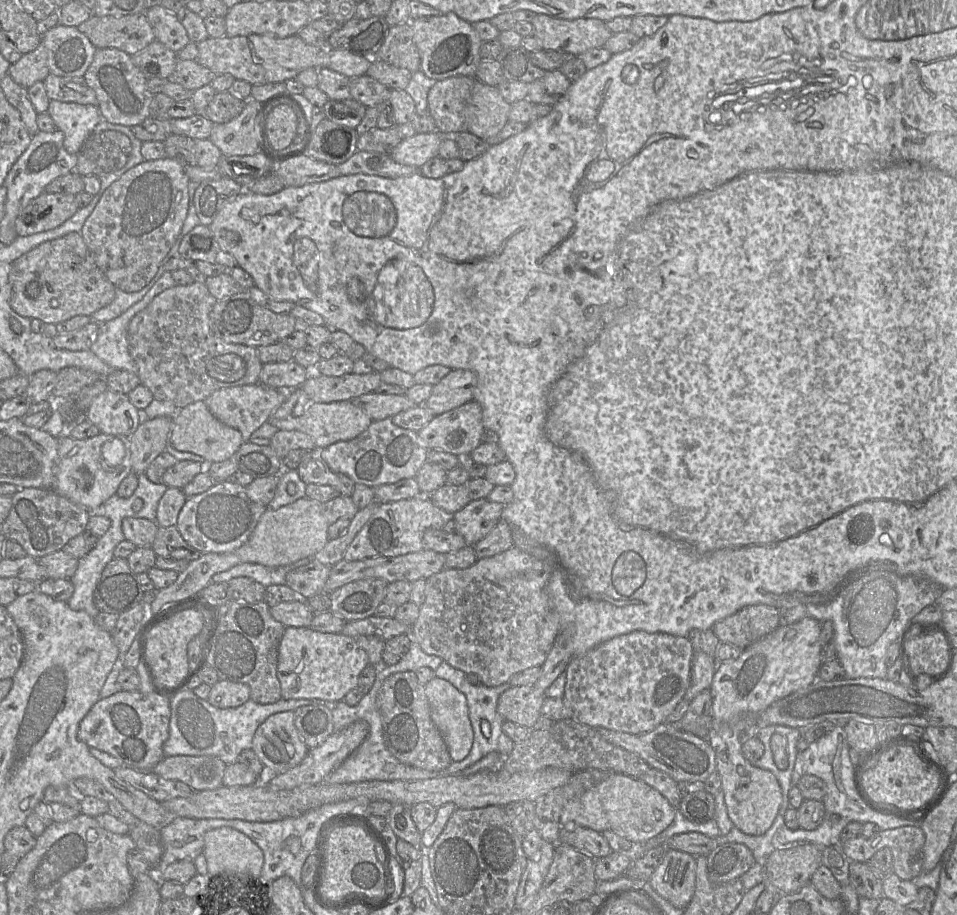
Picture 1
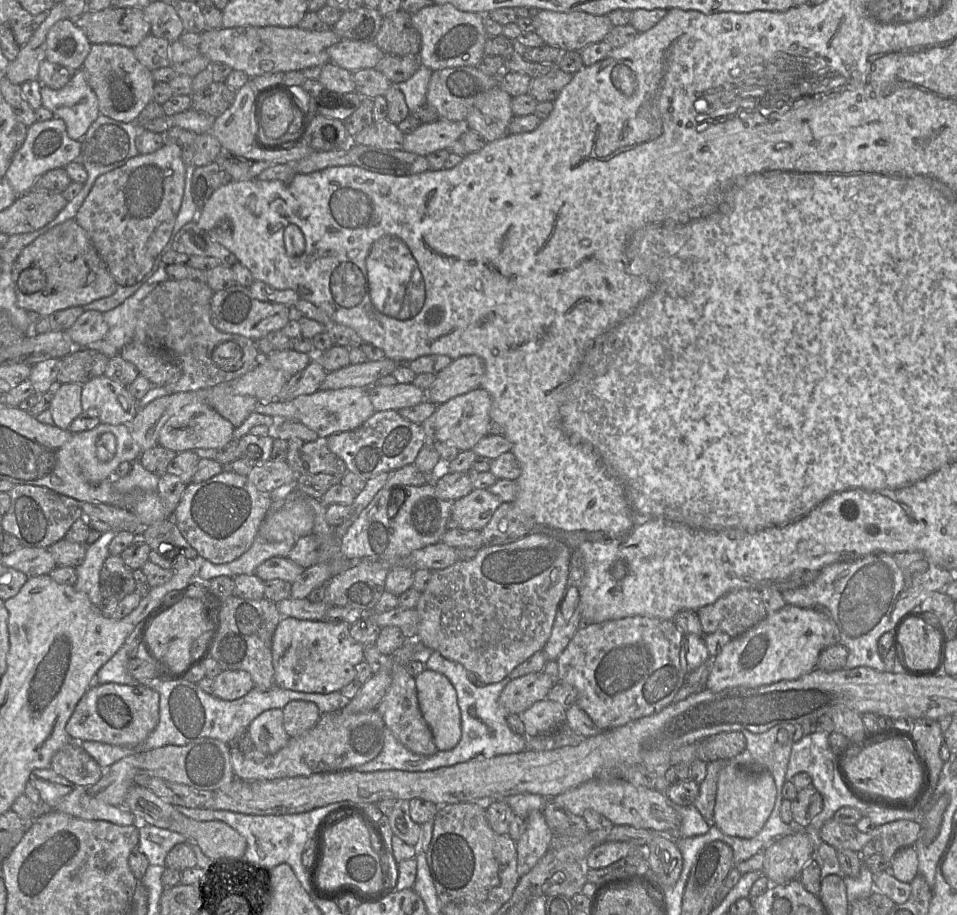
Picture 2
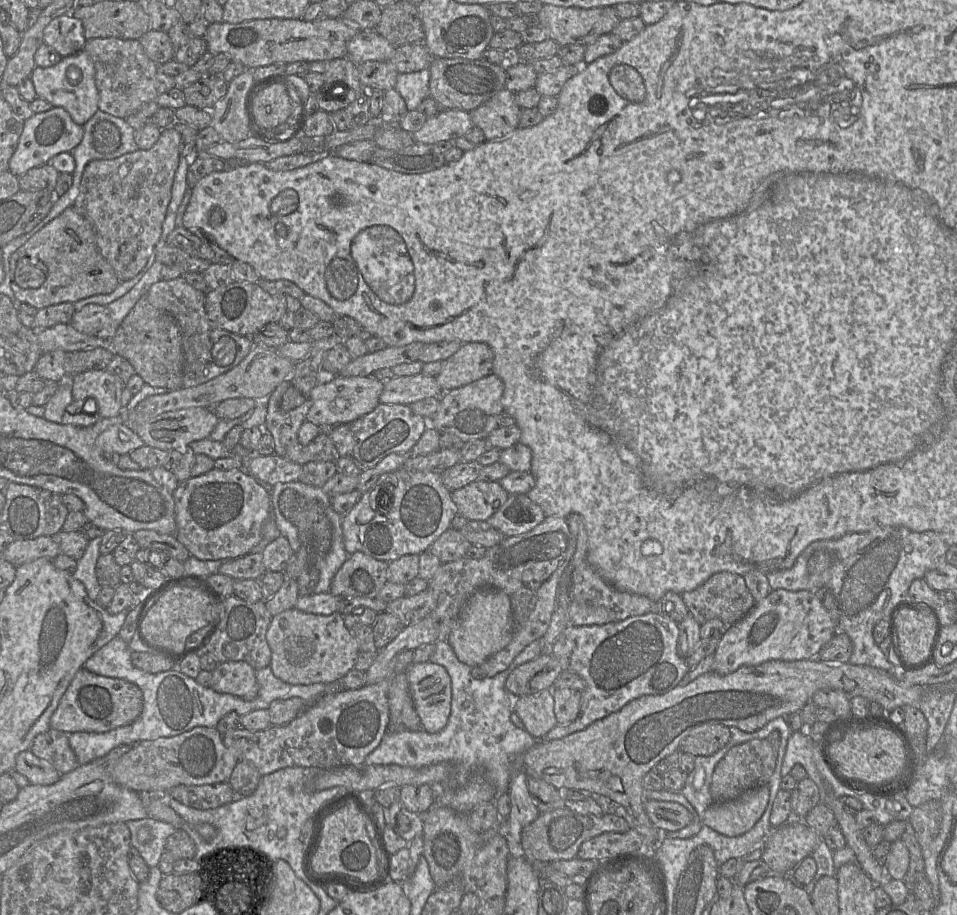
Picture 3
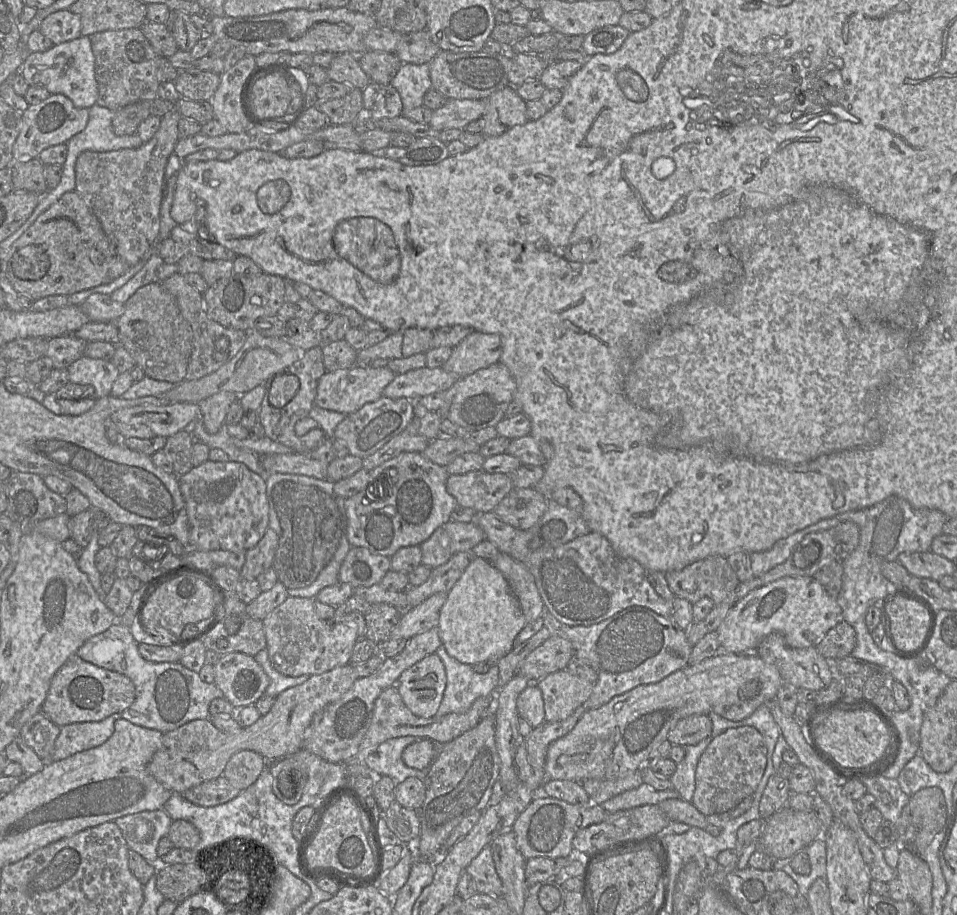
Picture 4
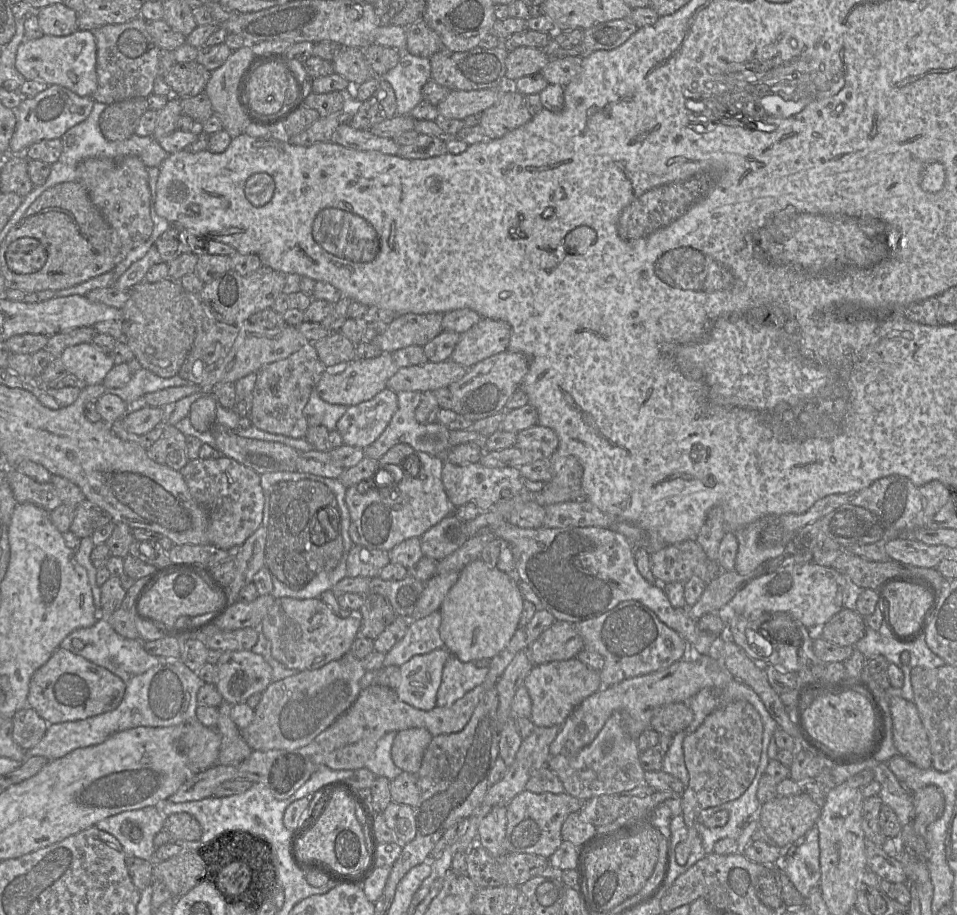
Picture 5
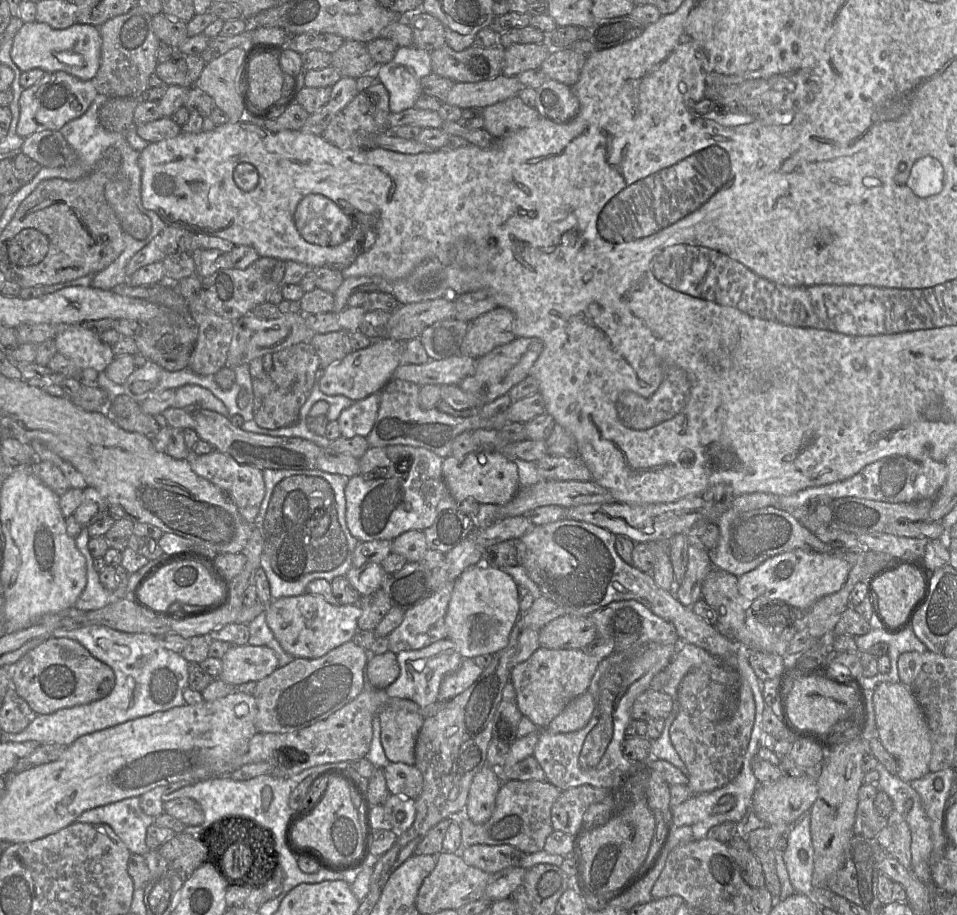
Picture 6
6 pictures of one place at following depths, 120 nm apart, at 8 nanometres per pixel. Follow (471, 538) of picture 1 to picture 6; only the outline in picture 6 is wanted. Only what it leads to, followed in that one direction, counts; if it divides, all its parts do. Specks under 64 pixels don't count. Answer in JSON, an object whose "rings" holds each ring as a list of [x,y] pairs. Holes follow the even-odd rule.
{"rings":[[[478,449],[462,459],[449,455],[443,458],[442,475],[450,494],[457,502],[472,498],[479,504],[502,506],[520,490],[518,467],[501,449]]]}

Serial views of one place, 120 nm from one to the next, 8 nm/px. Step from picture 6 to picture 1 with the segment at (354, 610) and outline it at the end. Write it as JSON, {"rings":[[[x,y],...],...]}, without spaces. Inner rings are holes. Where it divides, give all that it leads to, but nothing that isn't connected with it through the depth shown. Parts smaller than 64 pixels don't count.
{"rings":[[[286,627],[277,661],[281,698],[343,701],[344,696],[357,687],[359,676],[368,664],[366,652],[352,637],[342,633],[322,633],[310,627]]]}

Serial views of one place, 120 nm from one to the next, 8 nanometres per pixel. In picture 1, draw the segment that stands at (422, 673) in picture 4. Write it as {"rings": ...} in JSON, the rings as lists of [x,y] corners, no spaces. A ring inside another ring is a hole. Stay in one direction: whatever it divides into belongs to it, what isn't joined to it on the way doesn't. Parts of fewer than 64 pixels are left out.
{"rings":[[[433,677],[424,685],[430,716],[441,733],[454,762],[470,752],[474,733],[465,695],[447,680]]]}

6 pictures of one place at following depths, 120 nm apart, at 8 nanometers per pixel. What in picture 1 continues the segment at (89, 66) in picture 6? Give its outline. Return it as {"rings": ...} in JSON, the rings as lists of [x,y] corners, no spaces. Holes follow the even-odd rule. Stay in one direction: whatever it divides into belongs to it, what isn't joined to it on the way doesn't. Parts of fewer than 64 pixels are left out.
{"rings":[[[51,100],[47,113],[64,134],[64,148],[77,155],[83,143],[102,120],[97,106]]]}

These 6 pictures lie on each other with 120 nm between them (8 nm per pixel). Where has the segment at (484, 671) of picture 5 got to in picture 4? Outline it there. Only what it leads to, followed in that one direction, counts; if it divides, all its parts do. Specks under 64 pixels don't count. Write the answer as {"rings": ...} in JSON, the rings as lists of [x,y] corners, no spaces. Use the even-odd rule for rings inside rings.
{"rings":[[[442,644],[435,653],[443,662],[446,673],[446,686],[436,717],[466,712],[476,699],[491,697],[498,692],[497,665],[491,666],[485,673],[477,673],[472,665],[452,658]]]}

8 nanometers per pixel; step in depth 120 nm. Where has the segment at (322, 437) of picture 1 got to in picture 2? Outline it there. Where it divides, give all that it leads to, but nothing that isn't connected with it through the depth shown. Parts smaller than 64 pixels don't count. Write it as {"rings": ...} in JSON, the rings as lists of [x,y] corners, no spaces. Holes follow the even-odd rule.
{"rings":[[[346,387],[336,390],[319,389],[313,394],[301,395],[288,402],[259,401],[254,411],[271,416],[277,421],[299,421],[315,431],[319,437],[328,438],[335,433],[357,429],[374,414],[375,410],[368,389],[361,387]]]}

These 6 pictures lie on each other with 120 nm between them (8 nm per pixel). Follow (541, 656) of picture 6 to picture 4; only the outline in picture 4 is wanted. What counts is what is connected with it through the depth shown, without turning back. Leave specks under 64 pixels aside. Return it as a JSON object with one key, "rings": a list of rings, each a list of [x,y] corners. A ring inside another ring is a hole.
{"rings":[[[566,669],[547,675],[535,683],[541,690],[545,722],[563,721],[591,695],[593,684]]]}

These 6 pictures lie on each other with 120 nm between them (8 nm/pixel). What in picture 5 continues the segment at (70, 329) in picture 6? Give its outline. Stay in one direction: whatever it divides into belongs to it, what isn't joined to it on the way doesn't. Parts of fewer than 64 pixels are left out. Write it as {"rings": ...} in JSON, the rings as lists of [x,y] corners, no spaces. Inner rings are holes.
{"rings":[[[92,342],[67,347],[59,358],[68,373],[76,376],[85,385],[103,384],[105,376],[115,365],[111,354]]]}

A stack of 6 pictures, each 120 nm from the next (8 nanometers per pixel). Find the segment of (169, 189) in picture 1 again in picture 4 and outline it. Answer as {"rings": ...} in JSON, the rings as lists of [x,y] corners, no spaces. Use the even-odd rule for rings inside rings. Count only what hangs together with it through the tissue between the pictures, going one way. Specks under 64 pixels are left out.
{"rings":[[[176,109],[165,114],[154,136],[138,148],[109,152],[84,151],[75,164],[75,191],[98,219],[119,257],[129,267],[136,265],[152,246],[160,230],[160,208],[164,195],[165,170],[179,140],[178,123],[182,116]]]}

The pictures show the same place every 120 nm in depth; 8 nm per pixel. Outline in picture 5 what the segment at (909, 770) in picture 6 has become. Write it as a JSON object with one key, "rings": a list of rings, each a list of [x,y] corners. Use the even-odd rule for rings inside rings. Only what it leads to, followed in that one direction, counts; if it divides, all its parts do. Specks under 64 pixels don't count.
{"rings":[[[900,696],[890,698],[893,741],[898,754],[920,769],[932,766],[926,730],[913,701]]]}

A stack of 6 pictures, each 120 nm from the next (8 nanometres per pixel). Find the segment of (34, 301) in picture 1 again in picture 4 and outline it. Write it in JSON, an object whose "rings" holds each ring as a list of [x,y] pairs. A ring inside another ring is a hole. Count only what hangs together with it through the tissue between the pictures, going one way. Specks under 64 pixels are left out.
{"rings":[[[74,190],[63,194],[12,244],[7,253],[6,277],[17,294],[35,301],[52,295],[68,296],[108,284],[129,268],[117,254],[94,213]]]}

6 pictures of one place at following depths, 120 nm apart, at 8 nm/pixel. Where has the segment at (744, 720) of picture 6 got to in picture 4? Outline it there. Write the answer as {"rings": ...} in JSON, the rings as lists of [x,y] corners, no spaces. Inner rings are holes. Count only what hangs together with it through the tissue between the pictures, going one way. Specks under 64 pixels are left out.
{"rings":[[[743,725],[722,732],[711,739],[698,761],[691,803],[706,816],[734,809],[756,791],[766,765],[765,739],[756,728]]]}

